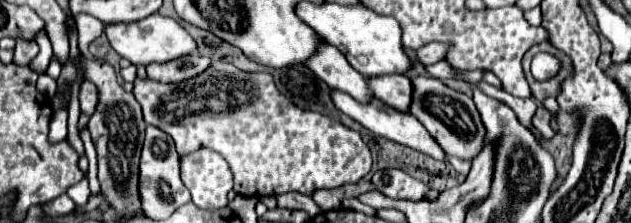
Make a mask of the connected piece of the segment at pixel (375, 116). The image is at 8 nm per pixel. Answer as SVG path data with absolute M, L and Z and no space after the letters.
M333 91L333 103L337 105L337 109L341 109L345 115L349 115L351 119L355 119L357 123L361 123L365 129L369 129L371 133L379 135L379 137L385 137L389 141L395 141L399 145L405 145L405 147L411 147L411 149L417 149L437 161L445 161L445 153L441 151L441 145L429 135L429 131L425 131L425 127L421 125L421 121L409 113L401 113L401 111L395 111L393 107L381 103L379 99L375 99L373 103L357 103L353 97L349 97L347 93L341 93L341 91Z

